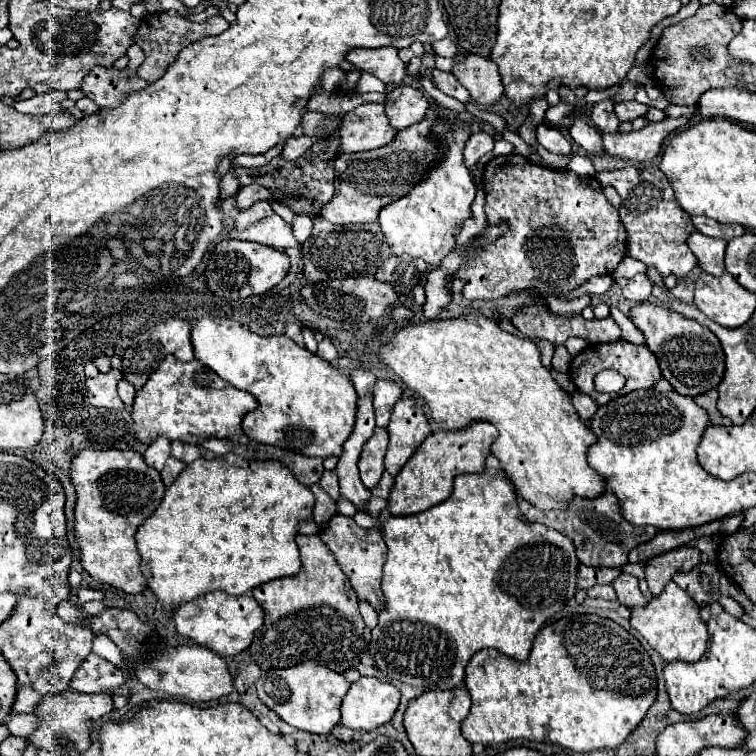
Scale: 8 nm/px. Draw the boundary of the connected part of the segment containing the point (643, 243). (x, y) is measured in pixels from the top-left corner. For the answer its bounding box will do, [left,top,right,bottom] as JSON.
[596,166,698,278]

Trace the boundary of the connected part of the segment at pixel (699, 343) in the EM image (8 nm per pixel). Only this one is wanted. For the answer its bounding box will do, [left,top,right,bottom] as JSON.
[630,304,724,396]

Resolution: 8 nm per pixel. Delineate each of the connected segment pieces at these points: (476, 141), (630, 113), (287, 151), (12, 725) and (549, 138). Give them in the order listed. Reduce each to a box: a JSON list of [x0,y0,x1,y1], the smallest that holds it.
[[464,132,494,172],[614,100,648,122],[282,136,312,160],[8,714,38,738],[536,124,568,154]]

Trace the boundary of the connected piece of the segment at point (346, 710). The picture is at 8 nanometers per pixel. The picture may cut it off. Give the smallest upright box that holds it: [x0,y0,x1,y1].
[342,678,400,730]

